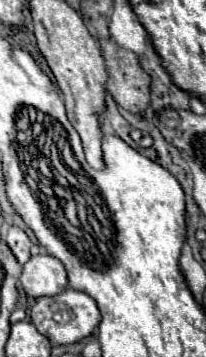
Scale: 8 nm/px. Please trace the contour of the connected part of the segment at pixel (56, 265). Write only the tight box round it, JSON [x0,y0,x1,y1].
[21,253,67,297]

